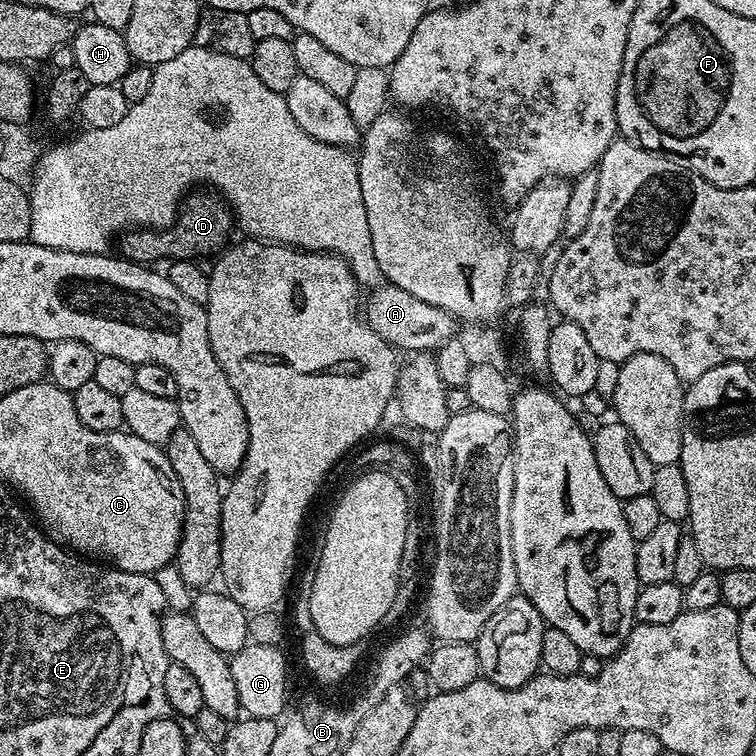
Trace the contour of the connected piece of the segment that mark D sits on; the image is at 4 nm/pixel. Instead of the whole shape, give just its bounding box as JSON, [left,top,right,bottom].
[118,190,234,266]

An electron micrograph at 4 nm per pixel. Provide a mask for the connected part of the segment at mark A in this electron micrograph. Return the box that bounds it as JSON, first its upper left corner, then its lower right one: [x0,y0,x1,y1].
[364,284,458,354]

